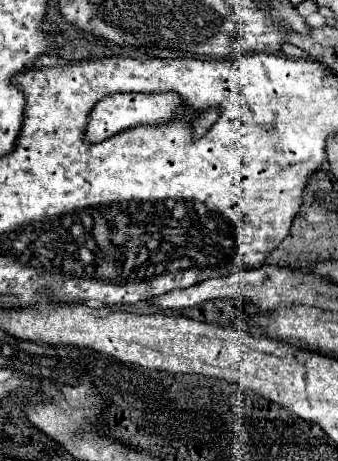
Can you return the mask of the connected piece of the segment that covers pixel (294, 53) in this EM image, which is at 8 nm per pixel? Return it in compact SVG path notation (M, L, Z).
M283 45L283 55L285 57L289 57L289 59L307 59L307 60L313 60L313 61L319 61L316 58L311 57L303 49L299 49L299 47L295 47L295 45Z

